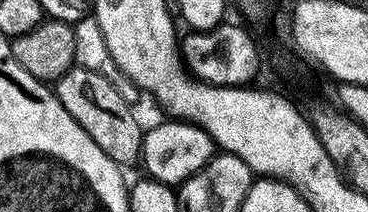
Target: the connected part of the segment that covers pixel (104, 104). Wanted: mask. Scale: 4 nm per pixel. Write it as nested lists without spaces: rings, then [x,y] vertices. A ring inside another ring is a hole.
[[[80,68],[67,72],[67,76],[55,83],[56,96],[72,118],[118,166],[129,168],[141,159],[145,130],[121,94],[121,89],[120,85],[105,79],[99,72]]]

